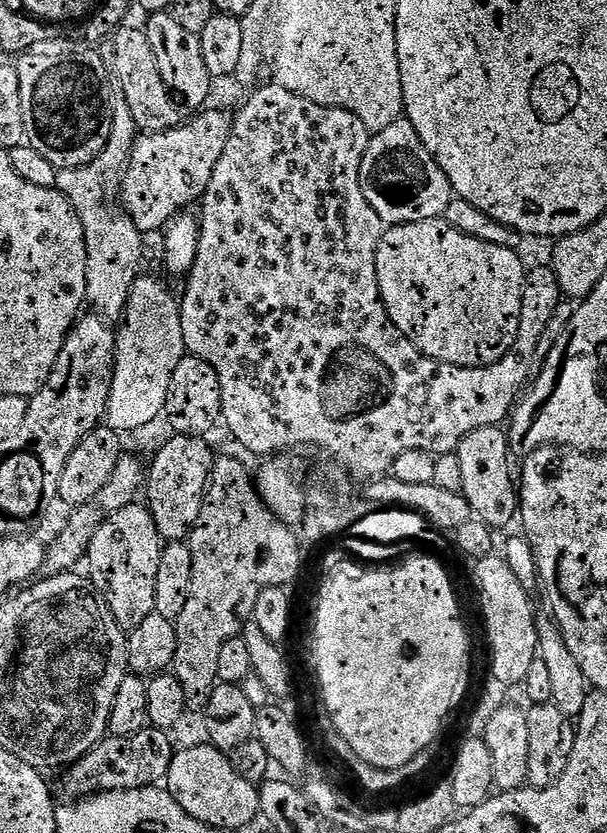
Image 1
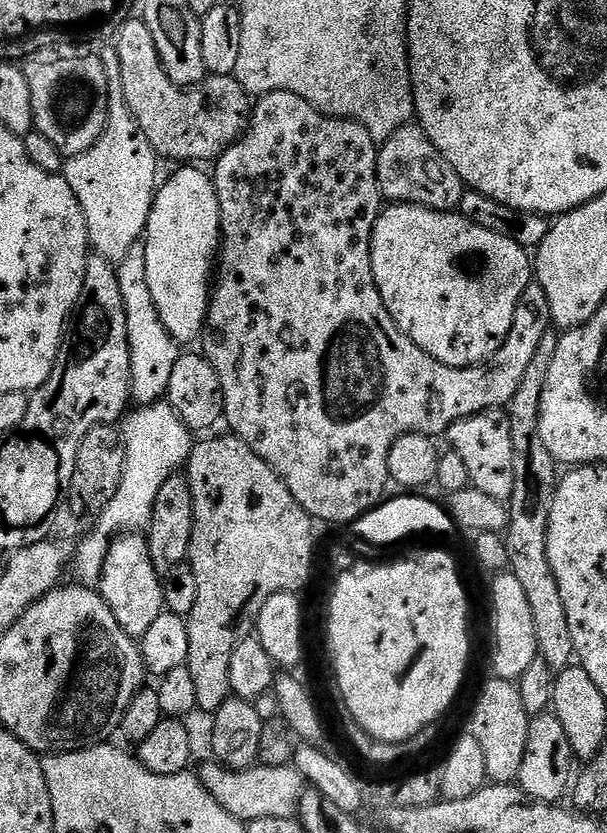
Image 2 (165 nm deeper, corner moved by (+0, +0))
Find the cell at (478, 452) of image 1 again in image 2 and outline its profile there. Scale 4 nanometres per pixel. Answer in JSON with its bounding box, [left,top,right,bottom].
[446,410,514,502]

